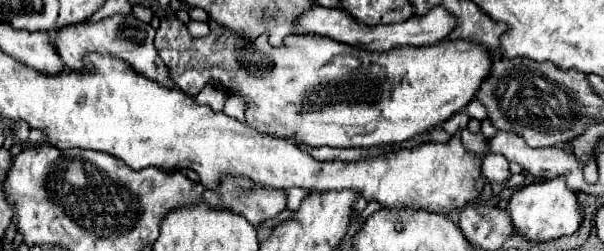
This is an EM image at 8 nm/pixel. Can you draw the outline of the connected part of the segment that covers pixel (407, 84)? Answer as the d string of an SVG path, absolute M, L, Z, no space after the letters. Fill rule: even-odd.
M177 16L161 20L155 46L161 50L161 58L169 66L175 84L185 94L195 96L205 84L211 82L221 84L229 92L245 96L249 102L247 122L251 128L257 128L257 132L281 138L297 136L297 144L331 148L389 146L427 132L429 128L449 120L471 102L491 66L489 52L481 44L469 40L443 40L439 44L419 48L401 46L391 48L389 52L361 52L361 48L309 34L287 36L285 46L273 48L263 34L257 42L247 42L245 46L245 40L231 30L225 30L225 34L211 32L205 38L193 38Z

